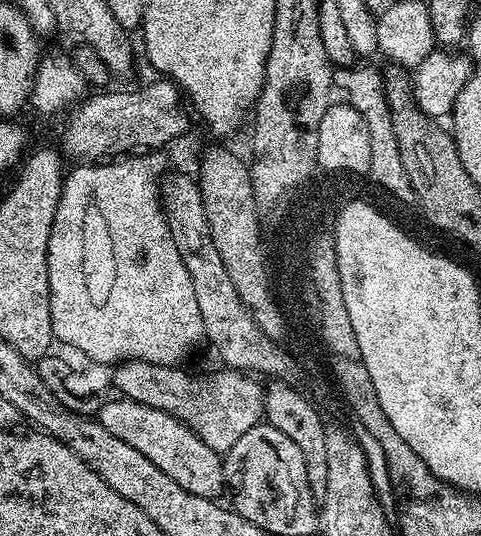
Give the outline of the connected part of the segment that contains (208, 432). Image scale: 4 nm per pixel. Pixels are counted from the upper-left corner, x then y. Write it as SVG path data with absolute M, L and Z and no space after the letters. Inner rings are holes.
M128 359L124 363L117 364L114 371L114 387L119 396L147 403L149 407L155 407L161 411L167 411L172 417L176 417L182 423L186 423L208 445L208 449L219 453L228 452L232 445L240 440L244 433L248 433L254 426L261 424L264 419L264 387L258 384L257 378L238 370L221 369L211 375L189 375L181 371L181 366L152 365L148 361L136 361Z

